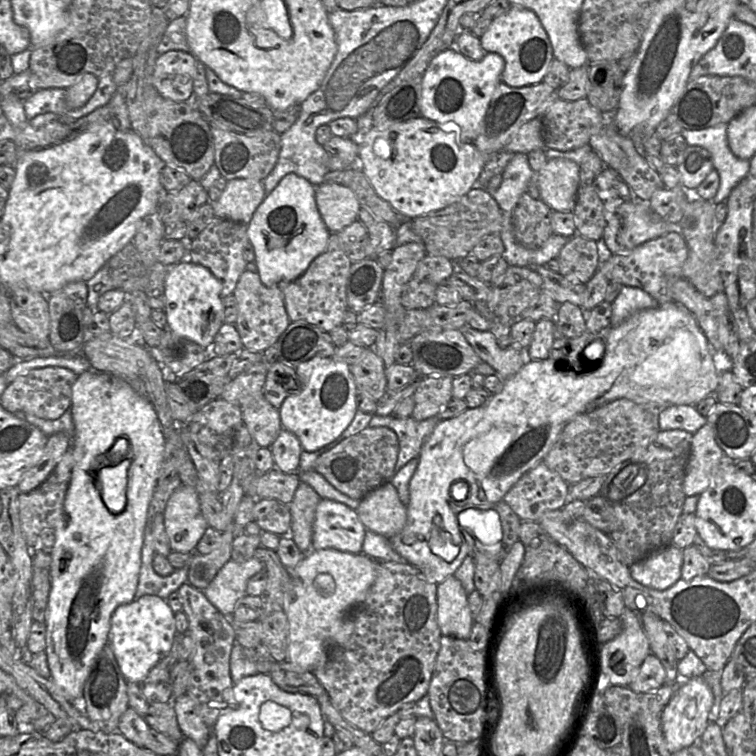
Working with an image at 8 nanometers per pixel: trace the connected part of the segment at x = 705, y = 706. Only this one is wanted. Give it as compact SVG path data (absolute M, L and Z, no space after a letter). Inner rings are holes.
M702 676L692 677L679 686L660 714L666 746L671 754L700 740L709 723L709 712L713 703L712 689Z

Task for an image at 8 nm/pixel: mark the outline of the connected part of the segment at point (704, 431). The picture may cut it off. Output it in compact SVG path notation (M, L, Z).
M707 423L692 435L683 490L687 497L700 495L710 485L714 468L724 452L717 445L712 428Z

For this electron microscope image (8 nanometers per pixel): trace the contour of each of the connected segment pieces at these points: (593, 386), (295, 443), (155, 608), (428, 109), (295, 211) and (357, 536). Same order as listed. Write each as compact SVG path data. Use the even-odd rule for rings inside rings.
M668 302L668 303L664 303L664 304L659 304L656 308L649 308L649 309L644 309L641 311L638 311L636 313L634 313L632 316L630 316L627 320L625 320L621 325L617 326L617 327L608 327L608 333L607 336L604 340L601 339L596 339L593 338L591 341L589 341L583 348L580 347L574 347L574 349L570 350L568 356L566 357L566 360L564 362L557 362L555 360L552 360L550 358L545 359L545 360L529 360L527 361L522 368L513 376L505 379L503 381L503 389L501 390L500 393L491 395L490 399L482 406L477 407L477 408L467 408L465 411L463 411L461 414L459 414L458 416L454 417L454 418L450 418L450 419L441 419L438 424L436 425L436 427L434 428L433 432L430 434L430 436L427 438L427 440L425 441L423 447L421 448L420 454L418 456L418 466L417 469L413 475L413 477L410 480L409 483L409 503L406 506L407 507L407 522L406 525L404 526L404 528L401 530L401 532L399 532L398 534L396 534L395 536L391 537L389 539L392 547L394 548L394 550L400 555L402 556L405 561L410 564L415 566L416 568L418 568L421 573L424 575L425 579L430 582L430 583L434 583L434 584L439 584L441 582L443 582L446 578L448 578L449 576L454 575L454 573L457 571L457 569L461 566L461 564L463 563L464 559L468 556L468 555L472 555L472 551L473 551L473 543L474 543L474 536L473 534L471 534L470 532L464 530L463 528L460 527L459 525L459 521L458 521L458 514L462 511L465 511L467 509L478 509L481 511L488 511L489 509L493 509L493 506L502 501L505 494L515 485L515 483L529 470L531 470L532 468L534 468L536 465L538 465L540 462L543 461L545 455L549 452L549 450L552 448L552 446L555 444L555 442L557 441L558 437L560 436L560 434L562 433L565 425L571 420L573 419L575 416L582 414L582 413L586 413L592 409L596 409L598 407L601 407L607 403L613 402L615 400L618 399L628 399L631 400L637 404L644 404L644 405L648 405L648 406L654 406L657 407L658 409L664 409L670 406L677 406L677 405L692 405L692 406L696 406L700 401L702 401L703 399L712 396L715 394L715 391L718 388L718 385L720 383L720 372L718 371L717 367L715 366L714 363L714 352L711 348L711 345L707 339L707 337L705 336L705 334L703 333L703 331L700 329L697 321L695 320L695 318L689 313L689 311L683 306L683 305L677 305L675 302ZM593 342L603 342L604 345L604 355L603 357L601 357L601 359L599 359L598 361L595 361L594 364L592 364L592 362L589 362L588 359L584 356L584 350L585 348L590 345Z
M282 429L270 446L275 468L282 473L295 474L299 471L300 455L303 451L300 441L291 432Z
M144 595L115 609L110 620L109 642L127 681L141 684L150 669L171 650L176 635L174 615L166 600L156 595Z
M446 49L437 54L429 63L422 79L422 93L420 112L421 117L435 121L442 125L445 131L451 131L451 127L445 126L453 122L458 126L459 140L464 143L472 143L482 130L482 123L485 118L489 102L493 96L496 86L501 81L501 75L505 67L505 61L497 53L486 53L482 60L473 61L467 59L458 50Z
M287 174L276 188L266 195L248 224L247 235L255 251L255 264L261 282L266 286L276 286L280 282L298 279L308 269L315 258L327 248L331 232L327 228L316 203L316 187L305 178Z
M321 499L315 511L312 550L335 549L360 554L366 531L356 510Z

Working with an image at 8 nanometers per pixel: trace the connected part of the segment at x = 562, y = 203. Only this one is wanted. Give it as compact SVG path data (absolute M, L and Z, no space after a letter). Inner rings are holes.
M552 158L536 174L540 199L552 211L573 212L580 186L579 165L566 158Z

